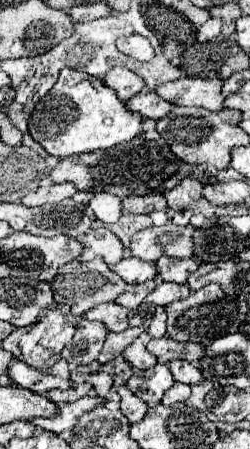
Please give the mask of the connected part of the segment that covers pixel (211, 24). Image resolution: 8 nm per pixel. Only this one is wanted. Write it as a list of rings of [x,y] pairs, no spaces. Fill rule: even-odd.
[[[210,17],[202,27],[198,27],[198,31],[196,31],[196,39],[198,39],[200,43],[204,43],[204,41],[212,41],[214,37],[218,37],[218,33],[220,33],[220,19]]]

